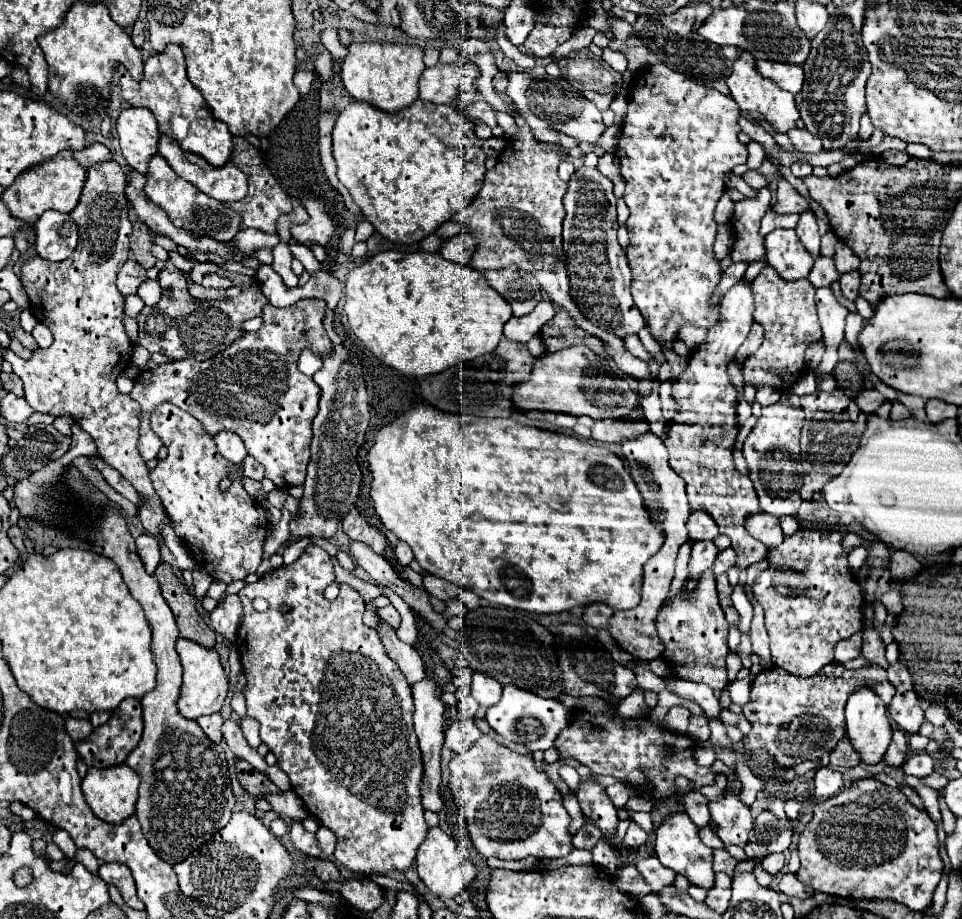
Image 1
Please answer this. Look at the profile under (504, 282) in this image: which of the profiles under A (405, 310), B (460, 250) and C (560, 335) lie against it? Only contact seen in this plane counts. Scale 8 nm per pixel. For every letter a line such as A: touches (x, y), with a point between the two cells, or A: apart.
A: touches (498, 292)
B: apart
C: apart

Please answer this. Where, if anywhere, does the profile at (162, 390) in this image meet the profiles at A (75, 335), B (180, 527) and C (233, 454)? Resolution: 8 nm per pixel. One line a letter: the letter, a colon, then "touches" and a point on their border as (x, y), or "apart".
A: touches (139, 426)
B: touches (178, 408)
C: touches (237, 435)

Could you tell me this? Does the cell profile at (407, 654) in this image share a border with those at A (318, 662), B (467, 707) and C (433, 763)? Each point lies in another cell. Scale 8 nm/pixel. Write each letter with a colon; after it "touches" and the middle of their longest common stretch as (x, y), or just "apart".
A: touches (391, 658)
B: apart
C: touches (418, 681)

